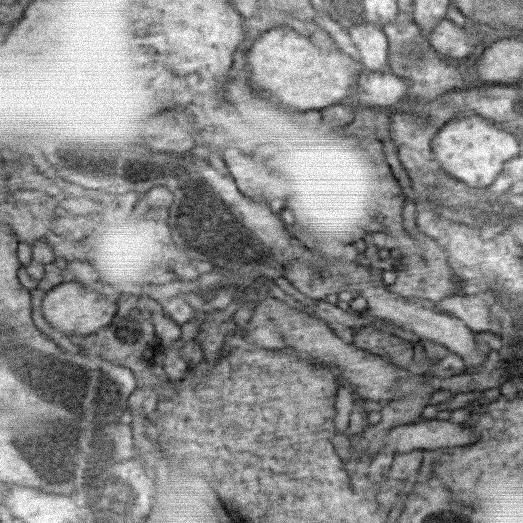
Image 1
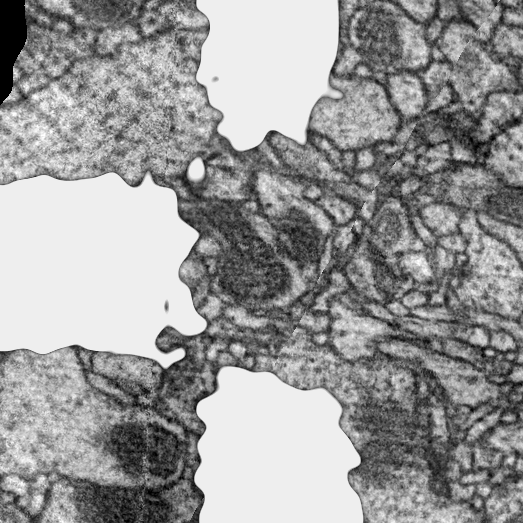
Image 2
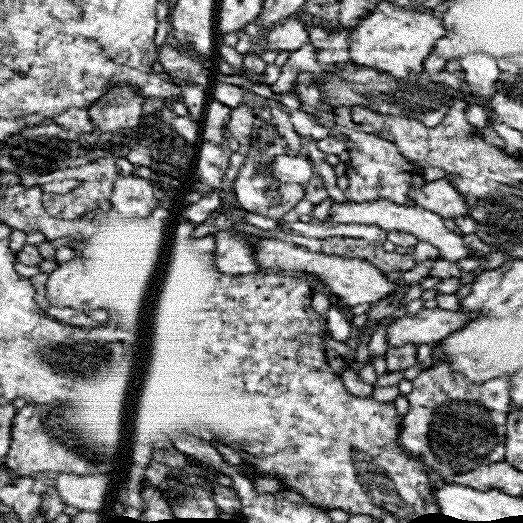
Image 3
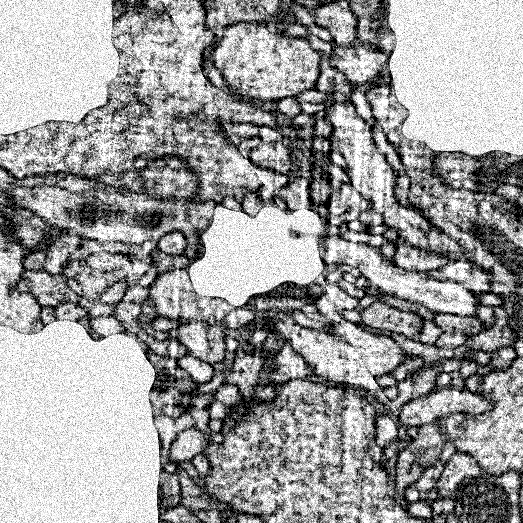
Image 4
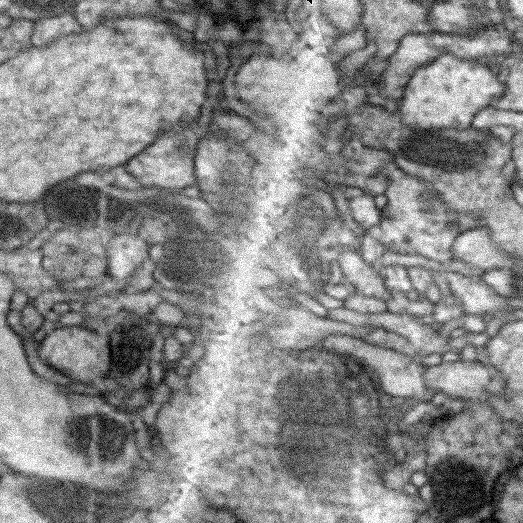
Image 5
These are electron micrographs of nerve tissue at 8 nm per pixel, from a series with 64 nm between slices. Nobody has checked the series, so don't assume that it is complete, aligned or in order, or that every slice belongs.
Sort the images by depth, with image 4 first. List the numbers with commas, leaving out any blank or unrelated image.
4, 1, 3, 2, 5

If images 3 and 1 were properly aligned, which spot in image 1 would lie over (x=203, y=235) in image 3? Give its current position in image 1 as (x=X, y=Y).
(x=246, y=301)

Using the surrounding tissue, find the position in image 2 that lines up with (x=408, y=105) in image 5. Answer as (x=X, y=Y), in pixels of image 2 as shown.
(x=492, y=162)

